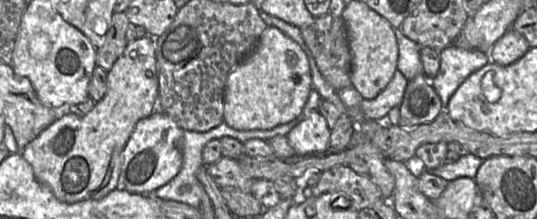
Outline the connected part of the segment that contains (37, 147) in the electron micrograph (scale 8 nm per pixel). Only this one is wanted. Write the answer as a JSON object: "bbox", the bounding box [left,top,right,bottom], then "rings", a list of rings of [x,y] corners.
{"bbox":[22,34,159,203],"rings":[[[149,34],[128,43],[107,75],[105,96],[84,116],[67,113],[57,118],[22,151],[22,157],[32,166],[37,180],[47,186],[57,199],[66,203],[100,200],[117,188],[122,167],[123,150],[137,122],[152,114],[159,94],[156,39]]]}

